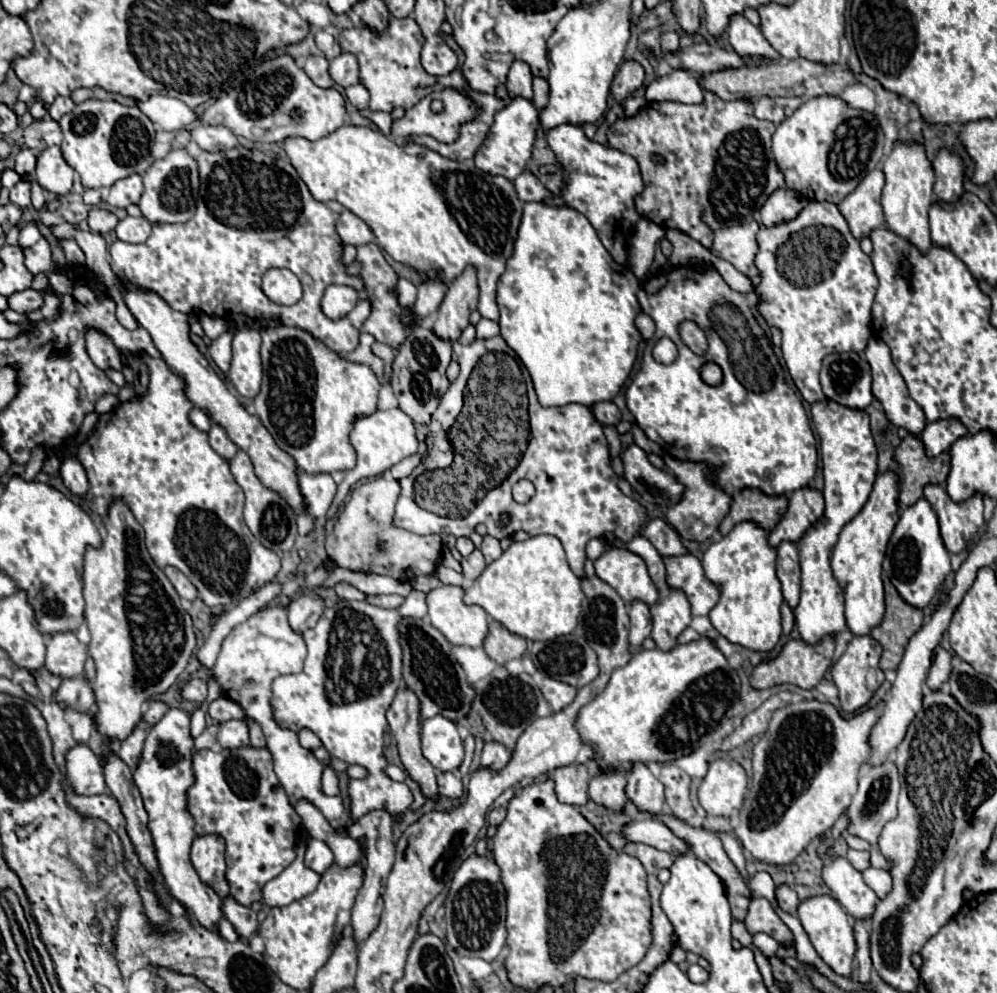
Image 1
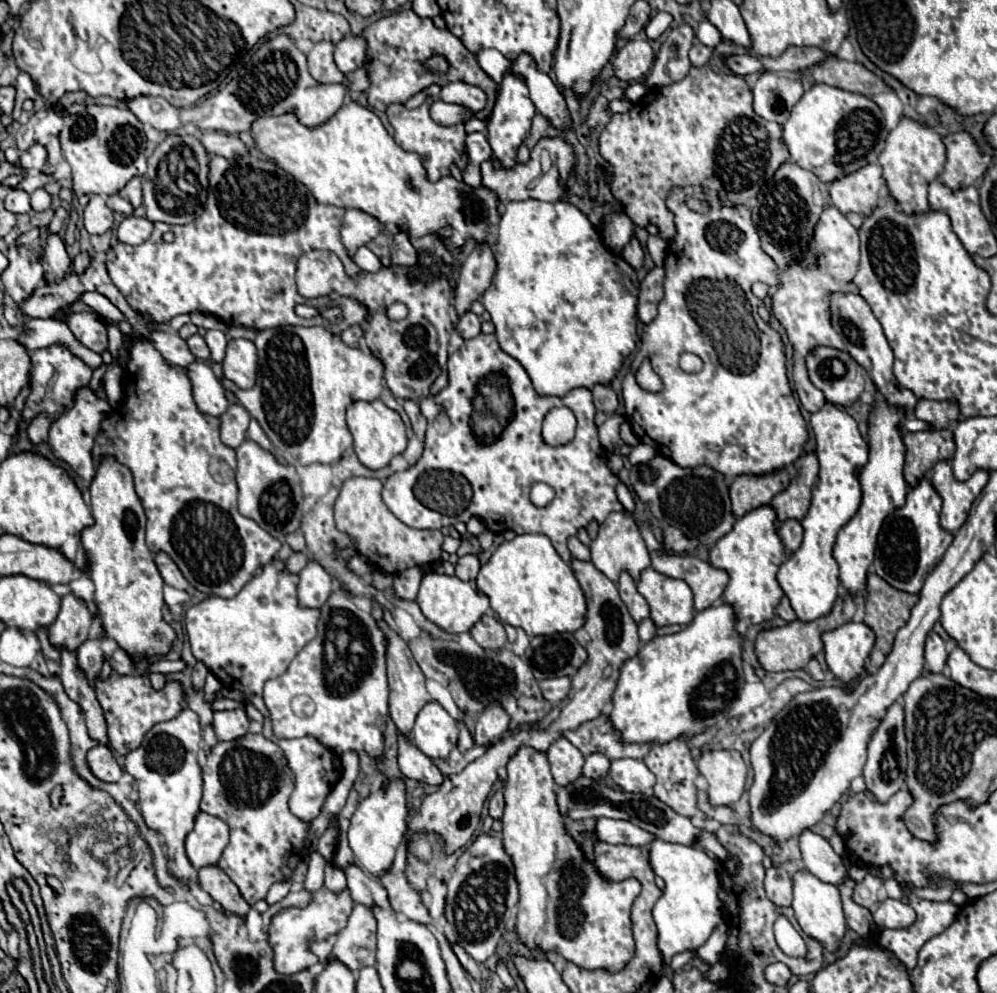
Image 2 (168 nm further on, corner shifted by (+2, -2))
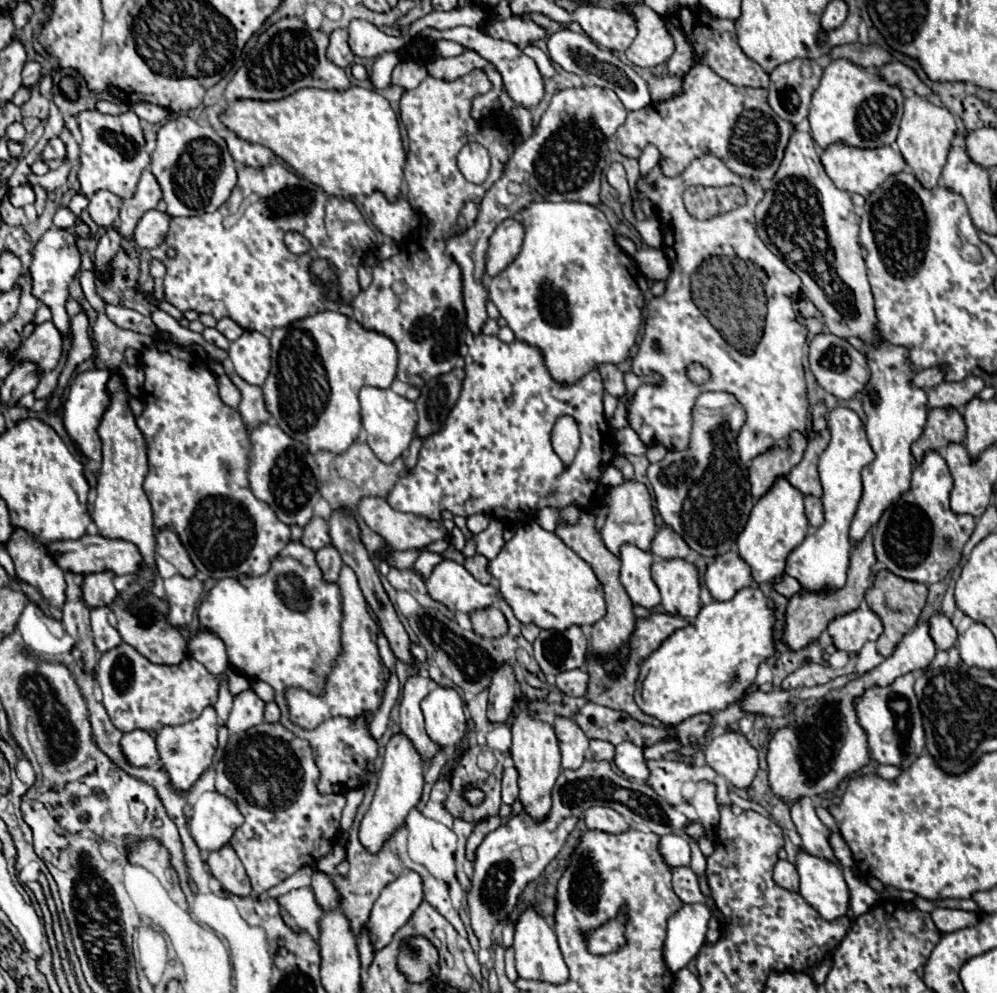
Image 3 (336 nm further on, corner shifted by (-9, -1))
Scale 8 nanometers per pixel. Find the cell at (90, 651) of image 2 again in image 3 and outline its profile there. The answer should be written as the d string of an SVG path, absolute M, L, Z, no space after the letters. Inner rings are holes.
M99 606L91 610L91 630L95 638L95 646L101 652L115 648L121 642L119 632L109 624L109 606Z

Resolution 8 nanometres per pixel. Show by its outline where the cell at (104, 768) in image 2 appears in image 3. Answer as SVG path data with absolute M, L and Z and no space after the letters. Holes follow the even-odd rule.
M143 730L127 732L127 734L123 734L121 748L123 748L123 752L131 764L161 768L153 732L143 732Z

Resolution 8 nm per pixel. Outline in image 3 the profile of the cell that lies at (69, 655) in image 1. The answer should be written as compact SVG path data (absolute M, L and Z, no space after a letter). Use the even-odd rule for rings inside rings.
M95 572L91 576L85 576L83 600L87 602L89 608L109 606L113 602L113 598L117 596L113 578L115 576L111 576L111 572Z

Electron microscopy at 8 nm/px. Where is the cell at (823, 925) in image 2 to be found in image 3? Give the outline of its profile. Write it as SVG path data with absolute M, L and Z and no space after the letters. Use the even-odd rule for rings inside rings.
M797 852L795 860L801 878L801 896L825 918L835 920L847 914L849 888L843 880L843 872L829 860L819 860L809 852Z

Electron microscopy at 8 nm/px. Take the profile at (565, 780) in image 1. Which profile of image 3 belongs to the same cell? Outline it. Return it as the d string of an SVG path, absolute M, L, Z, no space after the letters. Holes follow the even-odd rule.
M555 716L553 722L559 750L561 750L561 766L563 768L579 768L585 760L585 750L589 750L589 740L583 730L577 726L573 718Z

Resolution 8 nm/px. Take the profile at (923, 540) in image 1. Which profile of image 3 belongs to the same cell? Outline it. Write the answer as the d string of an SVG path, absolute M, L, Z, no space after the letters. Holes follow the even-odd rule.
M935 450L925 452L923 460L913 468L911 488L889 510L883 512L873 528L875 554L877 560L887 566L887 570L907 580L935 584L959 564L961 550L975 530L975 518L951 512L951 488L951 472L943 456Z

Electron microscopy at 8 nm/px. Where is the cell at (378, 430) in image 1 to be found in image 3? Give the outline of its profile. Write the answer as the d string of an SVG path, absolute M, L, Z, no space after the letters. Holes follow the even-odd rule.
M363 386L359 392L361 402L361 420L365 428L365 438L371 450L379 456L383 462L393 462L403 454L403 450L409 448L413 436L415 436L415 424L417 424L417 412L415 402L407 400L405 396L395 394L391 388L371 388Z

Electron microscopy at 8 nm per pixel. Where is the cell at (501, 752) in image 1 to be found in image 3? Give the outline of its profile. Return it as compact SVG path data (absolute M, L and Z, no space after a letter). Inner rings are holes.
M501 664L495 670L495 676L489 686L489 710L487 716L491 722L507 722L515 706L515 692L519 690L519 682L511 672L509 664Z

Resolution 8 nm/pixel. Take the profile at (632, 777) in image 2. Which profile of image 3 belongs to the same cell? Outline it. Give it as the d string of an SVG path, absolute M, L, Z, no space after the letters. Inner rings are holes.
M625 740L615 746L615 764L629 778L637 778L637 780L645 782L649 776L649 768L645 764L643 750L639 746L635 746L633 742Z

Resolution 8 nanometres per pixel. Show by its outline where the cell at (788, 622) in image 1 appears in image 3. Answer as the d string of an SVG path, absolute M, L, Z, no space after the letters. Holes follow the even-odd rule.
M783 572L783 576L775 582L775 586L773 586L779 594L783 594L783 596L787 596L787 598L791 598L793 594L797 594L799 590L801 590L801 584L793 578L793 576L787 576L785 572Z

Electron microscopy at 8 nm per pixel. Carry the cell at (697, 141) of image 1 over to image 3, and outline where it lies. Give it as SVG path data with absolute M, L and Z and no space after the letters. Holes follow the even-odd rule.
M695 64L685 76L683 76L683 94L673 96L659 104L649 104L643 110L629 112L625 124L621 124L611 138L617 146L617 150L629 158L639 158L643 148L647 144L653 144L659 148L663 156L663 174L665 176L679 176L691 160L703 156L707 150L715 152L717 158L721 158L727 168L731 168L739 176L753 176L757 180L769 180L775 176L785 146L789 142L789 136L793 132L793 124L775 116L771 106L767 104L767 90L763 88L739 88L717 76L709 66Z

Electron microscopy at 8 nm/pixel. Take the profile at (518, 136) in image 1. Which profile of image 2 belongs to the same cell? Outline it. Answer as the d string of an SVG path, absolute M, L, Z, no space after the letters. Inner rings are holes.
M504 75L502 91L498 95L492 117L488 121L488 143L492 147L492 161L500 161L500 165L504 165L504 169L512 169L516 165L518 147L526 141L526 137L530 133L530 123L532 123L534 113L536 113L536 107L528 97L526 85L514 75Z

